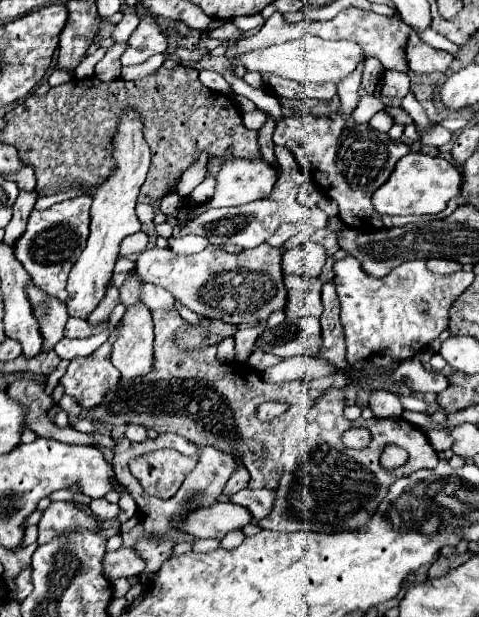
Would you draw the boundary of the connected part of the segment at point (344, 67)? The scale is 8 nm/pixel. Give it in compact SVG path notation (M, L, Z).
M307 33L307 35L303 35L295 41L287 41L287 43L281 43L281 45L271 45L267 49L249 51L241 57L235 57L235 59L231 59L231 67L243 65L245 69L251 69L251 71L271 73L271 75L293 79L293 81L299 81L299 83L323 83L323 81L339 83L353 69L357 69L357 65L361 61L363 61L363 51L361 51L361 47L357 47L357 43L323 41L323 39Z

